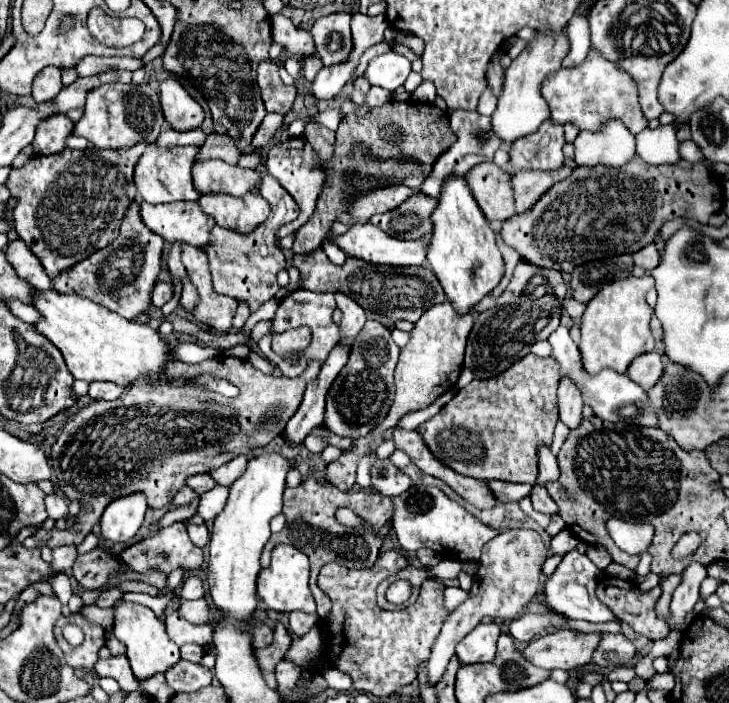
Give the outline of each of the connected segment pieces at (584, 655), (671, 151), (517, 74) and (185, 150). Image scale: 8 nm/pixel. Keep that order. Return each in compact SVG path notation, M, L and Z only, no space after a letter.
M560 630L532 640L522 652L532 660L532 664L540 664L540 668L574 670L592 662L592 654L598 648L600 640L600 634Z
M658 126L656 130L646 128L636 136L636 154L646 164L676 164L680 160L676 140L676 126Z
M536 32L536 36L526 44L522 54L508 66L502 96L498 100L496 112L492 114L492 128L506 146L510 146L516 138L536 132L536 128L544 120L548 120L548 104L544 104L544 98L540 96L540 80L544 80L544 76L556 72L562 66L568 50L570 42L566 34L558 32L552 36L552 32Z
M150 144L134 170L134 182L140 196L150 204L168 204L178 200L198 200L202 194L194 188L192 182L192 164L196 160L198 146L176 146L176 148L158 148Z

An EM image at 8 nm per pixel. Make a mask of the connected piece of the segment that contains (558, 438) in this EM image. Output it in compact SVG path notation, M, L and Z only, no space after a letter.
M558 422L556 430L554 430L554 442L552 442L552 448L550 448L554 452L554 456L560 452L562 444L564 444L564 438L568 438L568 428L564 428L564 424Z

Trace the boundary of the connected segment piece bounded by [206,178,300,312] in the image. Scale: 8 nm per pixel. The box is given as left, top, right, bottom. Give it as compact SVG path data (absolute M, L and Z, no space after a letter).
M266 178L266 182L260 182L256 190L260 192L262 198L270 200L272 212L270 212L268 220L258 224L250 234L240 234L236 230L214 226L212 244L206 248L214 290L220 294L232 296L238 302L246 302L250 312L256 312L266 300L274 298L276 292L280 290L280 286L276 282L276 274L286 268L286 258L284 258L282 250L276 246L274 234L282 224L296 220L300 214L298 204L292 200L292 196L288 192L284 192L280 182L276 182L274 178Z

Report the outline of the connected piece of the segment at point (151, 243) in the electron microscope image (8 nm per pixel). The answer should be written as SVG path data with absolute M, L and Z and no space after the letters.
M138 200L128 206L128 212L122 220L120 236L108 248L96 250L74 266L66 268L52 278L52 288L60 294L78 294L94 300L96 304L120 314L122 318L134 320L150 308L150 294L154 282L160 274L160 256L164 240L144 226L140 216Z

